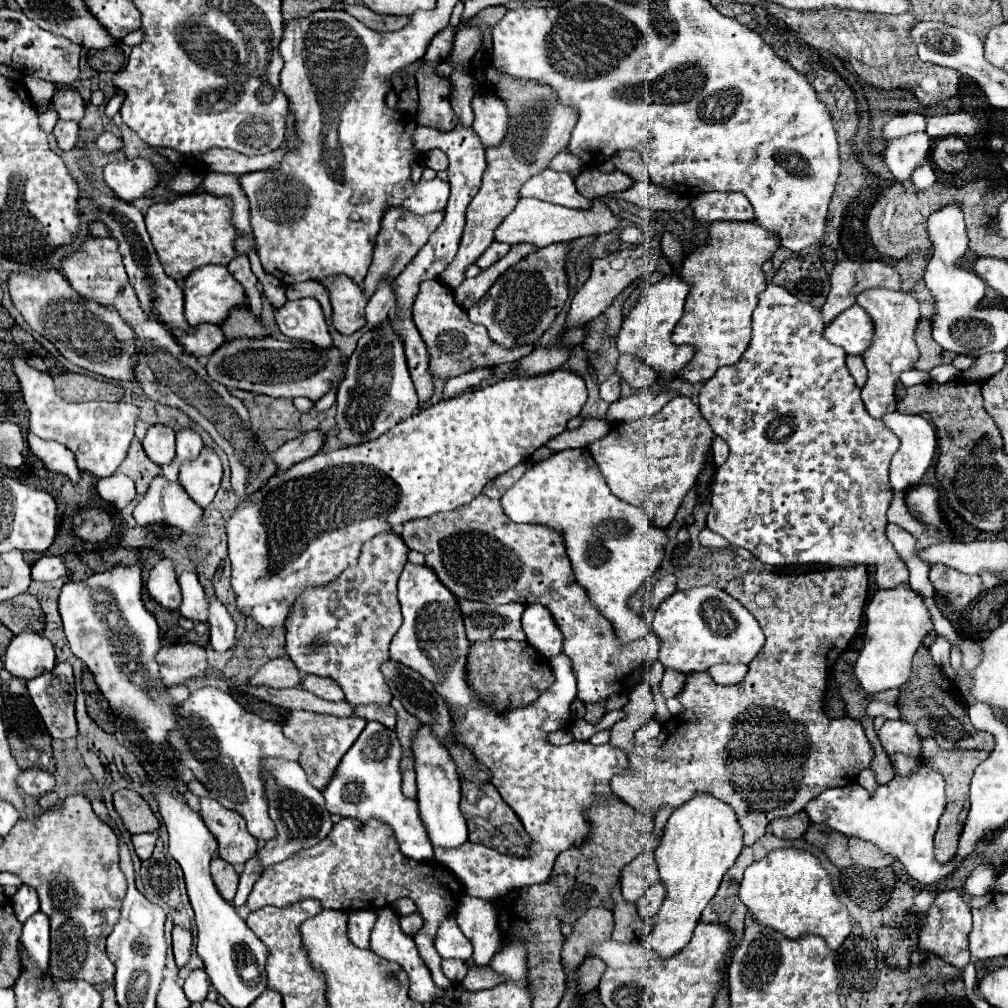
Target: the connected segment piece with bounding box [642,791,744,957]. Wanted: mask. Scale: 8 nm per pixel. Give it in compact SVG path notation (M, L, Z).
M708 791L696 793L670 815L656 849L660 881L666 885L668 895L652 919L648 935L642 939L644 947L662 957L672 957L690 941L700 913L718 891L724 873L734 865L742 847L744 831L740 831L736 813L714 795L708 795Z

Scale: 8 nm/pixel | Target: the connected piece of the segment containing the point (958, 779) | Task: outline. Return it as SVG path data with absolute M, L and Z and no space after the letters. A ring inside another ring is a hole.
M926 737L924 739L924 757L926 761L944 775L944 781L946 781L946 797L948 797L948 803L946 803L946 811L940 819L940 827L938 827L938 833L936 833L936 859L940 863L946 863L952 859L952 855L956 853L956 845L958 845L958 835L964 827L964 821L966 821L966 815L968 815L968 807L970 807L969 801L969 787L973 773L976 769L976 765L980 765L980 761L984 761L990 753L988 751L978 751L978 749L954 749L954 751L948 751L948 749L940 749L938 743L932 739L932 737Z

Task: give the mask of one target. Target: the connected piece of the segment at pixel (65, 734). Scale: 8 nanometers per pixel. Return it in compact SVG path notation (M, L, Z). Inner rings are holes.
M56 663L52 671L28 681L28 693L52 739L76 737L76 691L70 663Z

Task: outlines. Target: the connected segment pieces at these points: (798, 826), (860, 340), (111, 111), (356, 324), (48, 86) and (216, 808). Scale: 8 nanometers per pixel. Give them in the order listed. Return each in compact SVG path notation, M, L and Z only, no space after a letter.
M800 811L792 817L782 817L782 819L774 819L768 829L776 835L776 837L784 837L784 839L794 839L794 837L802 837L806 833L810 825L808 813Z
M860 305L842 311L840 317L832 319L832 323L824 327L824 337L842 347L848 355L862 355L872 343L872 335L874 325Z
M119 90L117 94L115 94L108 101L107 106L105 107L105 114L110 118L117 114L122 106L125 97L125 93L122 90Z
M334 275L324 281L324 287L330 293L332 325L342 335L350 335L356 329L366 325L364 309L366 309L368 297L364 295L360 285L356 285L346 275Z
M24 75L22 79L26 83L28 93L34 97L34 103L44 103L44 101L50 101L52 99L52 93L54 93L54 85L52 83L40 81L40 79L30 77L30 75Z
M212 797L200 799L200 815L218 841L218 853L228 863L246 863L256 853L256 839L246 831L240 813L222 807Z

